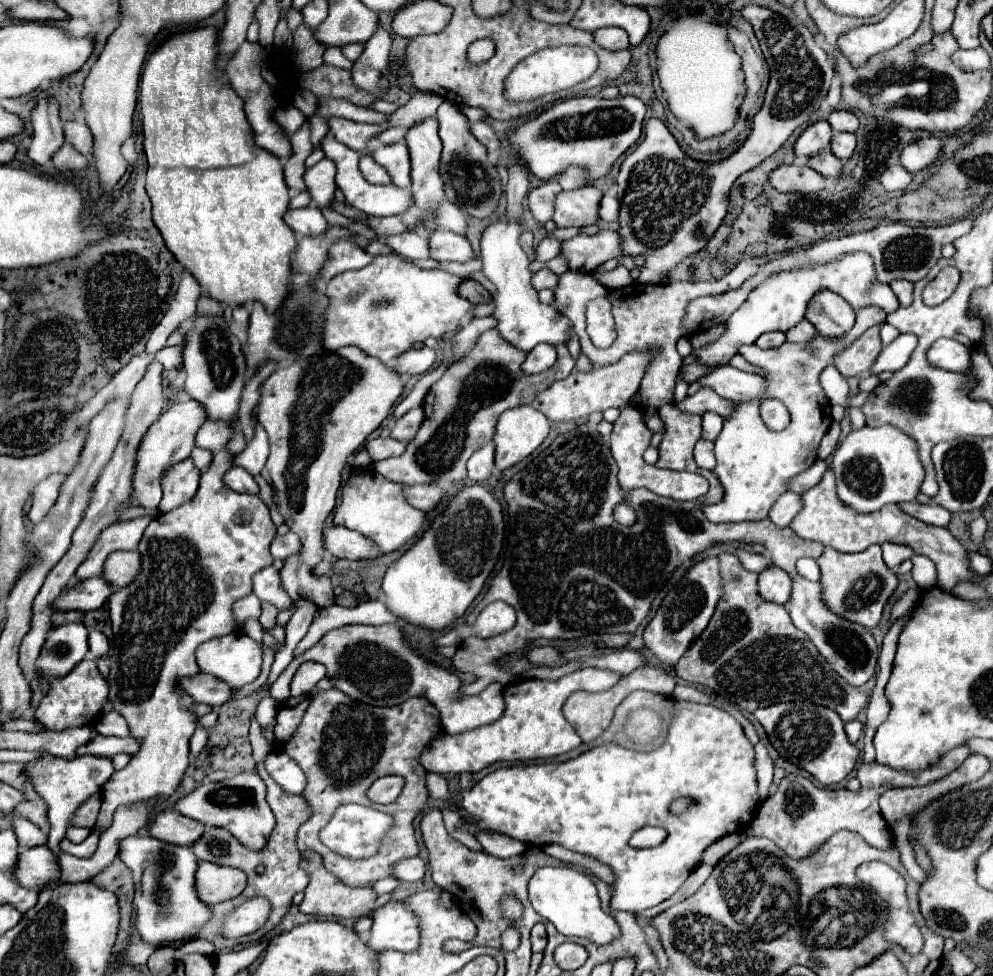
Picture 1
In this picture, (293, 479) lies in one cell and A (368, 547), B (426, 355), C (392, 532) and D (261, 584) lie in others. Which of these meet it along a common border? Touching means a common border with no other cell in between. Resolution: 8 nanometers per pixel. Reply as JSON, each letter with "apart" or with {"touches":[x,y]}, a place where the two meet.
{"A":{"touches":[323,542]},"B":{"touches":[398,372]},"C":{"touches":[337,501]},"D":{"touches":[283,589]}}

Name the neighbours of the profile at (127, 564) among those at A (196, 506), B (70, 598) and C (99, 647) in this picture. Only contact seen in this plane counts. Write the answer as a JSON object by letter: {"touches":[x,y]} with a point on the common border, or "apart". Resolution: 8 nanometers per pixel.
{"A":{"touches":[139,573]},"B":{"touches":[107,580]},"C":"apart"}

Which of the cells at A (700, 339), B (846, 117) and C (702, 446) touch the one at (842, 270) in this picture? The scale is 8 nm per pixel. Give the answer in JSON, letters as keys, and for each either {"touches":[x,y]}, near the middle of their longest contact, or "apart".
{"A":{"touches":[715,340]},"B":"apart","C":"apart"}

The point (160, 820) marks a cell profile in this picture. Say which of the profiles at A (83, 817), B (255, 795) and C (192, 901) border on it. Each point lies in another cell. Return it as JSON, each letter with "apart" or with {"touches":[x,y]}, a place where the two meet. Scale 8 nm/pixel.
{"A":"apart","B":{"touches":[189,817]},"C":{"touches":[166,842]}}

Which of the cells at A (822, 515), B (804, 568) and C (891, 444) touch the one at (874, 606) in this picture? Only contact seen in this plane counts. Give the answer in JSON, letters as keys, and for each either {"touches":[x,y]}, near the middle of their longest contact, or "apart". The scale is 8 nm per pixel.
{"A":{"touches":[851,552]},"B":{"touches":[819,574]},"C":"apart"}

